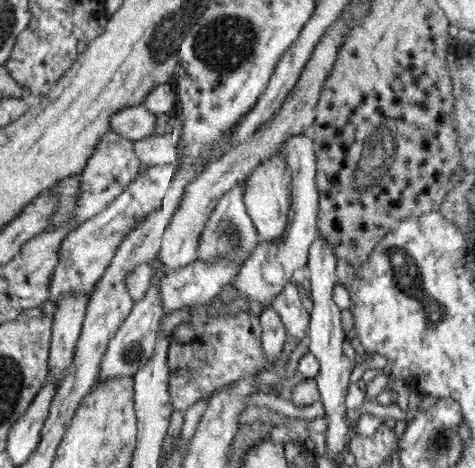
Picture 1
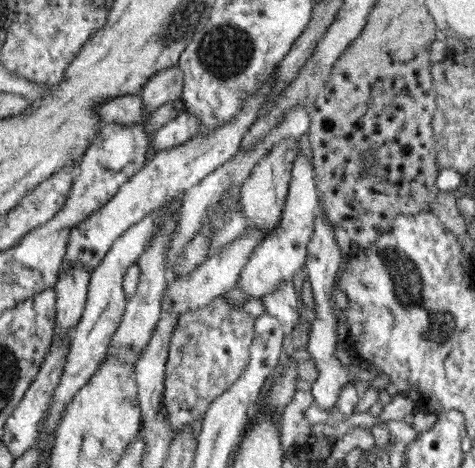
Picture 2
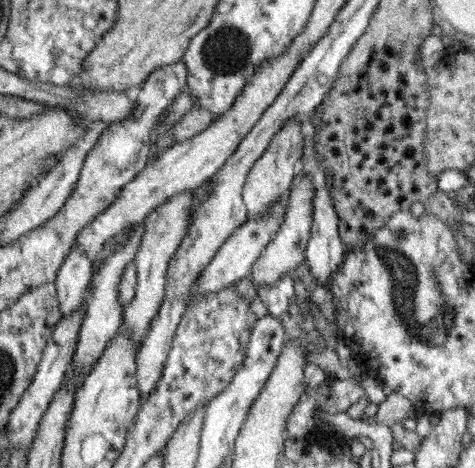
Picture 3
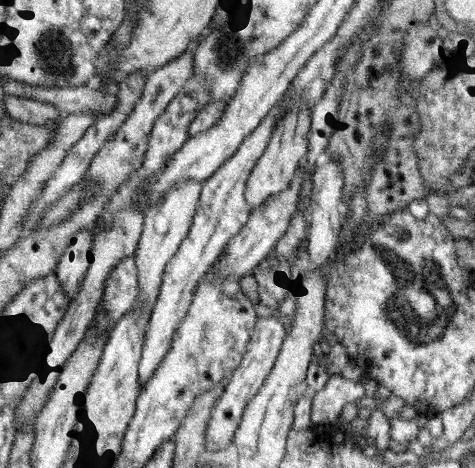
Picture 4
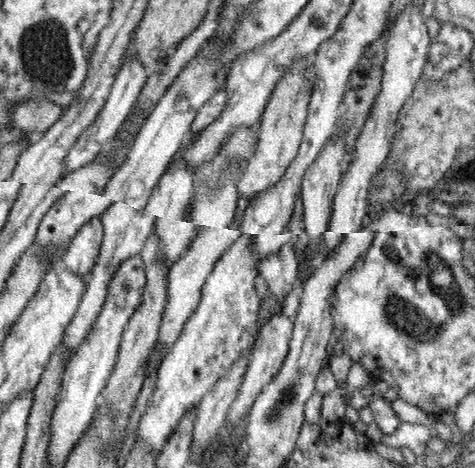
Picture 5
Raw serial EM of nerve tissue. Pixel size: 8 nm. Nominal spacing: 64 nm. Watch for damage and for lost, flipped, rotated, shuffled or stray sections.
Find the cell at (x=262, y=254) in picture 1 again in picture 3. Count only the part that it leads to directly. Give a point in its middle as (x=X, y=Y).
(x=287, y=249)

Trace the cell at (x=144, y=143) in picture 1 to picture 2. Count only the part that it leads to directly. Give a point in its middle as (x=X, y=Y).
(x=177, y=132)

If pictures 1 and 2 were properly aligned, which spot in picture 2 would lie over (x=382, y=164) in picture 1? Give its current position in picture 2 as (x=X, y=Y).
(x=373, y=166)

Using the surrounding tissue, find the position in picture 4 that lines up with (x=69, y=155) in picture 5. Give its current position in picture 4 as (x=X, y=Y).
(x=78, y=155)

